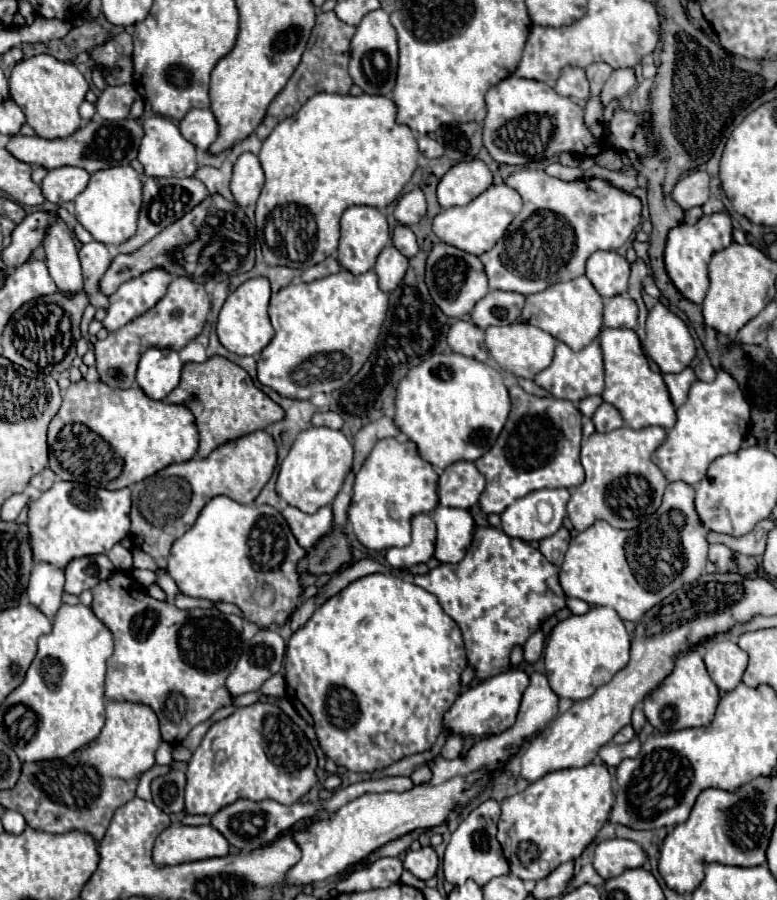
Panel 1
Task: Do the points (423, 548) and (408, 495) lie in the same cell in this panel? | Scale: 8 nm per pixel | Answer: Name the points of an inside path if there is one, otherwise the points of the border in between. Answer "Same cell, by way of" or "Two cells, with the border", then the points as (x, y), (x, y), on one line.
Two cells, with the border (386, 551), (388, 551), (391, 547), (401, 548), (409, 545), (412, 539), (411, 519), (415, 515), (418, 515), (419, 513), (431, 513)

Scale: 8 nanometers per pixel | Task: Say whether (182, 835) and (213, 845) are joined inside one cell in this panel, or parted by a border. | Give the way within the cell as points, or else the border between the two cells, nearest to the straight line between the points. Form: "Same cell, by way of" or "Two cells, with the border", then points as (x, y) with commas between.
Same cell, by way of (188, 847)

